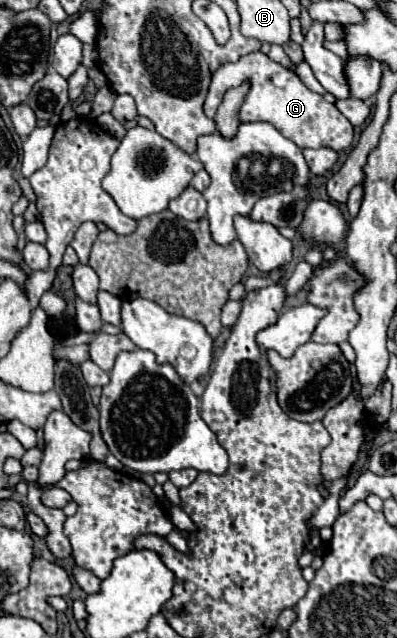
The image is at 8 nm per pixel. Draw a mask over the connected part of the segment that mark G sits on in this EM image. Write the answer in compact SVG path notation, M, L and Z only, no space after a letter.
M262 51L242 55L236 63L224 63L216 69L216 73L212 73L210 91L208 91L208 97L204 103L206 115L214 117L218 105L222 103L224 93L228 89L244 83L246 79L252 81L252 87L240 109L242 123L266 121L266 123L274 125L286 139L294 141L298 147L312 147L312 149L332 147L336 151L346 151L352 145L354 127L346 117L342 117L342 113L338 113L336 105L328 103L322 95L316 95L310 89L306 89L306 85L298 79L298 75L294 71L272 61Z

